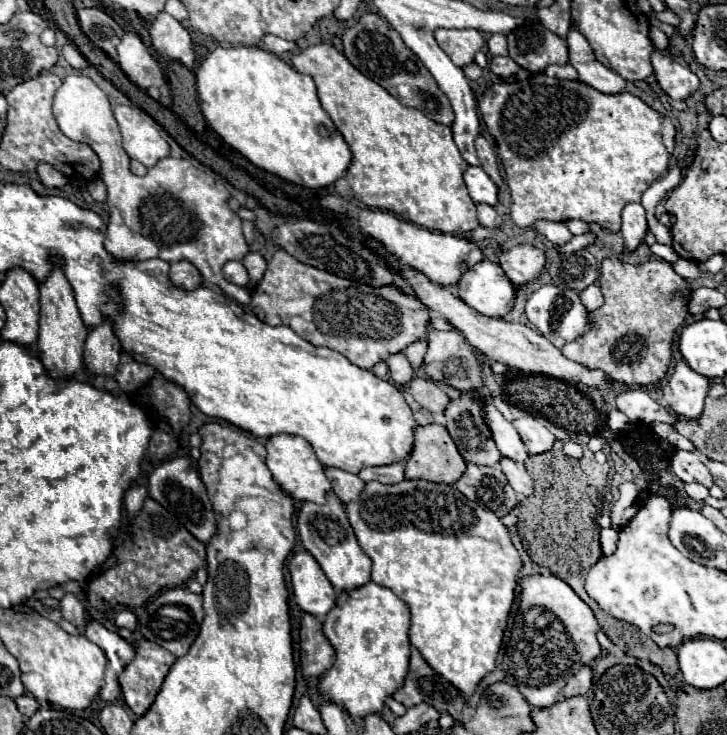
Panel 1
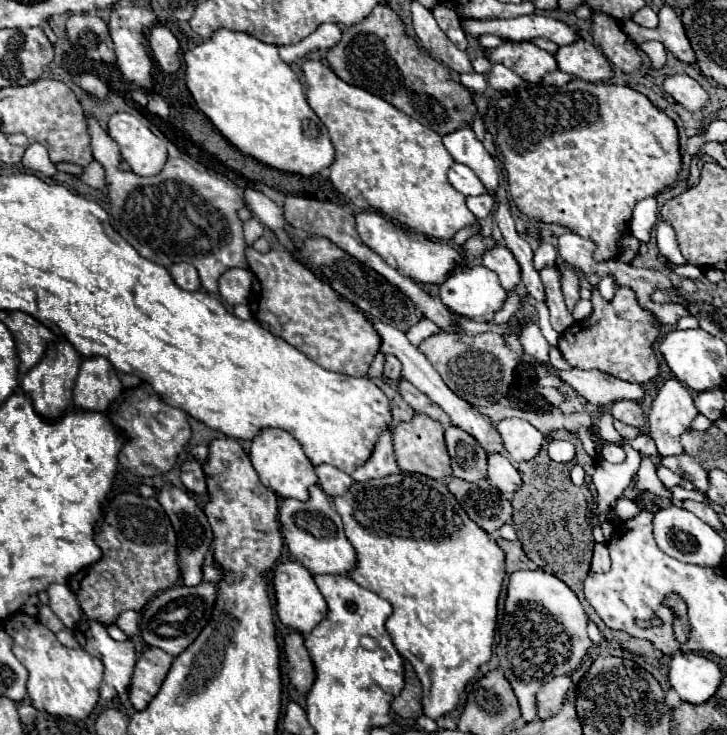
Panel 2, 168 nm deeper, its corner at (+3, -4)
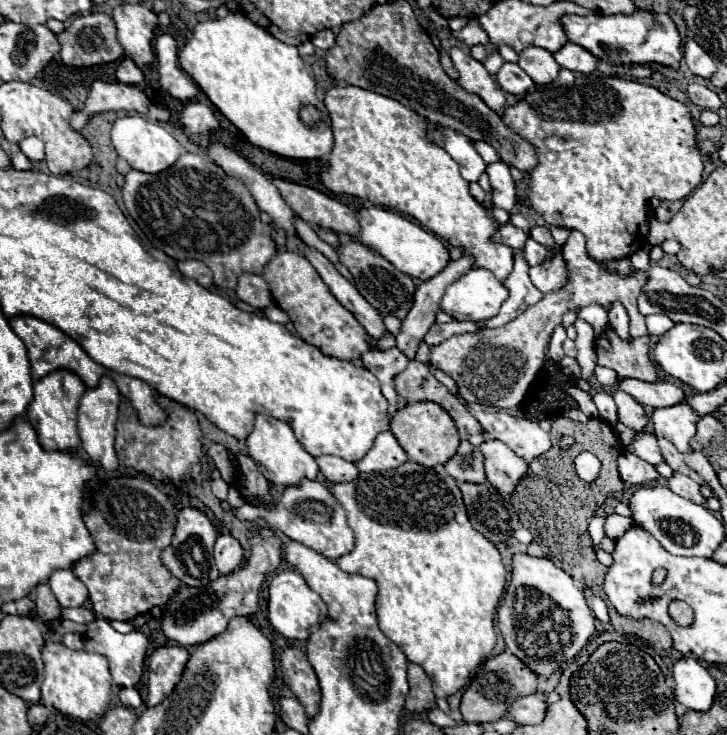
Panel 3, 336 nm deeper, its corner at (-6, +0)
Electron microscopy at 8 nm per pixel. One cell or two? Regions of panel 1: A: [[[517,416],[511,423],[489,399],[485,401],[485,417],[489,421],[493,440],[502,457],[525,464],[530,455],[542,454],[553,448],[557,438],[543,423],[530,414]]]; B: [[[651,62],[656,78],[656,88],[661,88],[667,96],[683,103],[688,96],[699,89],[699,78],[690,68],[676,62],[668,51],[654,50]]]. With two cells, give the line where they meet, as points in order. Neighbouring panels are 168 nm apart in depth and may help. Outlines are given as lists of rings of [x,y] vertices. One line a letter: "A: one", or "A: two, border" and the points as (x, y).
A: two, border (512, 422), (521, 439), (529, 455)
B: one

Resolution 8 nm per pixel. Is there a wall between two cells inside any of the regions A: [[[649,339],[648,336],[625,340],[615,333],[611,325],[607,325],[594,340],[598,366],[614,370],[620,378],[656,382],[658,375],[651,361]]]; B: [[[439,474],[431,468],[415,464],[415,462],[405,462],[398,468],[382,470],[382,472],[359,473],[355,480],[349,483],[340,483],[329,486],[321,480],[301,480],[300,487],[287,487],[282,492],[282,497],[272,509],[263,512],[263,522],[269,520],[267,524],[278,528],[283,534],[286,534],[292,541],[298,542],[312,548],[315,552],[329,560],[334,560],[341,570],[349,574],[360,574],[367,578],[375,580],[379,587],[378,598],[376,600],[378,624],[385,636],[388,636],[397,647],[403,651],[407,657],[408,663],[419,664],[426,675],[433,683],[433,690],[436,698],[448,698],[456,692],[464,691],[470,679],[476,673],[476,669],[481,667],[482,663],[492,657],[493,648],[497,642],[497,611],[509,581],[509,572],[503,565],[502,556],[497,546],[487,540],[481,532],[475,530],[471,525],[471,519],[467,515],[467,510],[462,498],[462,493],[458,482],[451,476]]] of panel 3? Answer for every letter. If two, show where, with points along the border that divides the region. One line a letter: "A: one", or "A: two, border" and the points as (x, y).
A: one
B: two, border (331, 486), (330, 492), (344, 510), (354, 540), (353, 547), (336, 561)

